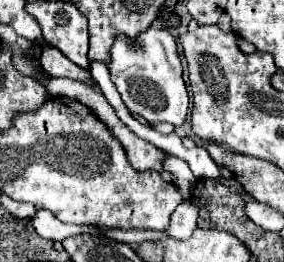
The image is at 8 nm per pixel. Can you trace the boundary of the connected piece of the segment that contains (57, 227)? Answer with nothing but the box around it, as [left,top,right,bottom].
[32,210,100,240]

